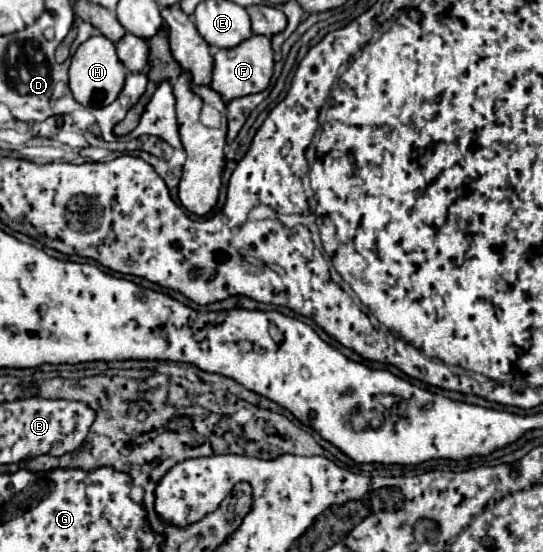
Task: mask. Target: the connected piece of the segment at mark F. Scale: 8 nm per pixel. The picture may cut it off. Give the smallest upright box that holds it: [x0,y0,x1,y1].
[211,34,273,102]

